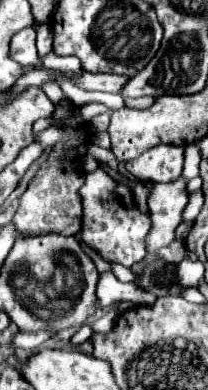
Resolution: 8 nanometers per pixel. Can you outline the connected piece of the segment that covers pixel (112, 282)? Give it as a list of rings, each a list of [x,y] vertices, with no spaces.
[[[111,271],[101,273],[99,285],[97,285],[97,297],[99,297],[99,307],[109,307],[111,303],[117,301],[131,301],[135,305],[145,305],[153,303],[155,297],[135,283],[121,283]]]

